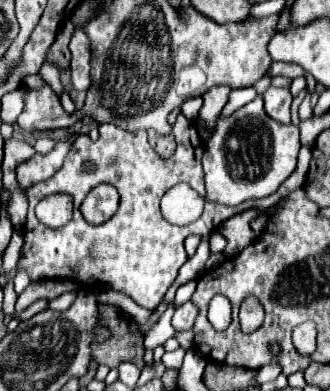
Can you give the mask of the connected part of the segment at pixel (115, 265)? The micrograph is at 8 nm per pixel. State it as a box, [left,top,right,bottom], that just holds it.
[17,114,311,310]

